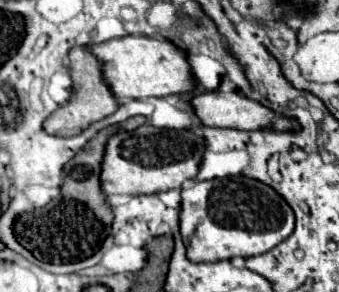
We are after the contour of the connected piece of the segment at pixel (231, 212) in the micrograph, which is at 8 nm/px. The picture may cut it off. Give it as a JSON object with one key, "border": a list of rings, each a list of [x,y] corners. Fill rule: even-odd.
{"border":[[[228,176],[196,182],[192,188],[182,188],[180,234],[190,262],[218,262],[234,256],[258,256],[286,240],[292,232],[292,208],[276,190],[258,180]]]}

